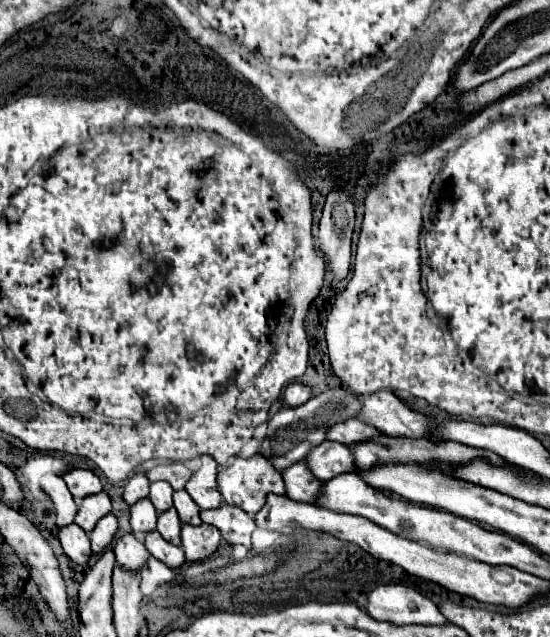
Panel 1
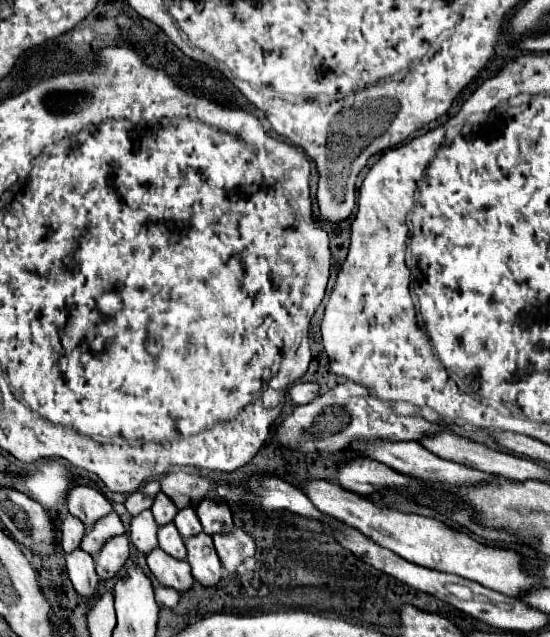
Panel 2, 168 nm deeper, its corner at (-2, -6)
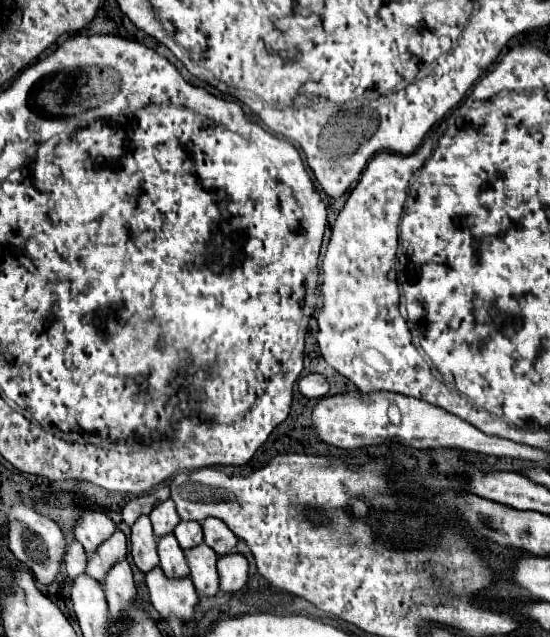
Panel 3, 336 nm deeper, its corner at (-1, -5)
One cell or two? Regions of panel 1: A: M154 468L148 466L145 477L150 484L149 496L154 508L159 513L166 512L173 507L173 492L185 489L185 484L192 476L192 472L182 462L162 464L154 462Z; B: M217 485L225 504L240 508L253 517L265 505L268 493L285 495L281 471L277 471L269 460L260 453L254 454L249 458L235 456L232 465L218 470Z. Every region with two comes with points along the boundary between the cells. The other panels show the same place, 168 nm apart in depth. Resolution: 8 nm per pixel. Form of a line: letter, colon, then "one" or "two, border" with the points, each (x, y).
A: two, border (151, 483), (164, 479), (174, 490)
B: one

